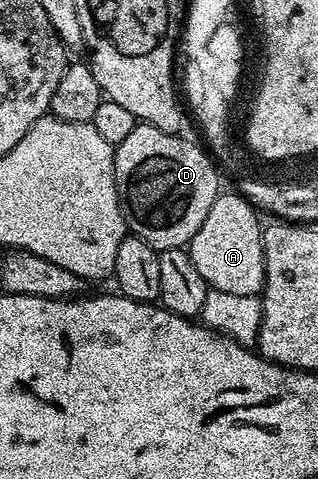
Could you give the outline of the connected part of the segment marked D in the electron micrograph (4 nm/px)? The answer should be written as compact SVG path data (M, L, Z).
M136 122L133 133L129 133L125 141L114 144L115 184L119 203L123 207L123 220L130 234L143 239L158 252L174 247L186 248L197 229L201 229L201 221L209 217L209 209L213 209L213 201L221 193L219 175L215 172L216 164L212 156L199 143L200 148L183 138L182 134L161 133L161 129L153 125Z

